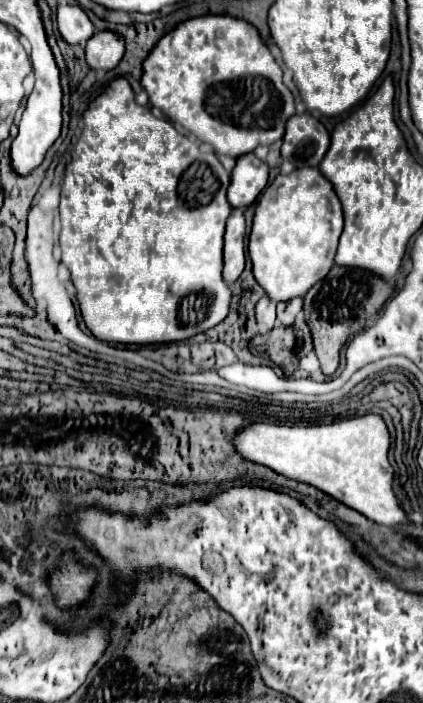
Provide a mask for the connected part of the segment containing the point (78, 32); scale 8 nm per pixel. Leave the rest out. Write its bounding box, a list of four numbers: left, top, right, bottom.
[56,4,94,46]

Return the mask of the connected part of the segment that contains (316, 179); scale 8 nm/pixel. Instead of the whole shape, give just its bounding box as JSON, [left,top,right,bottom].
[248,168,343,302]

